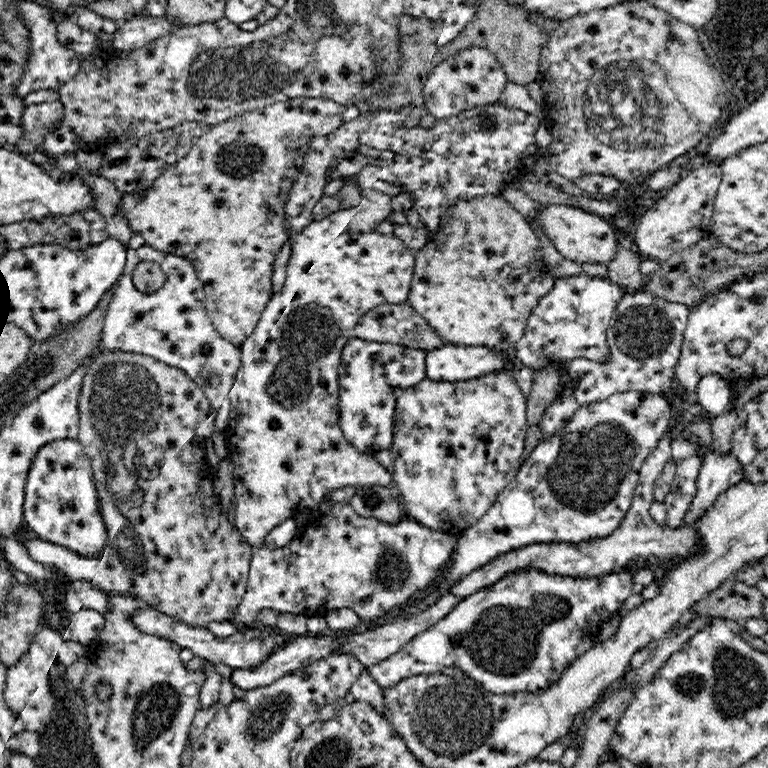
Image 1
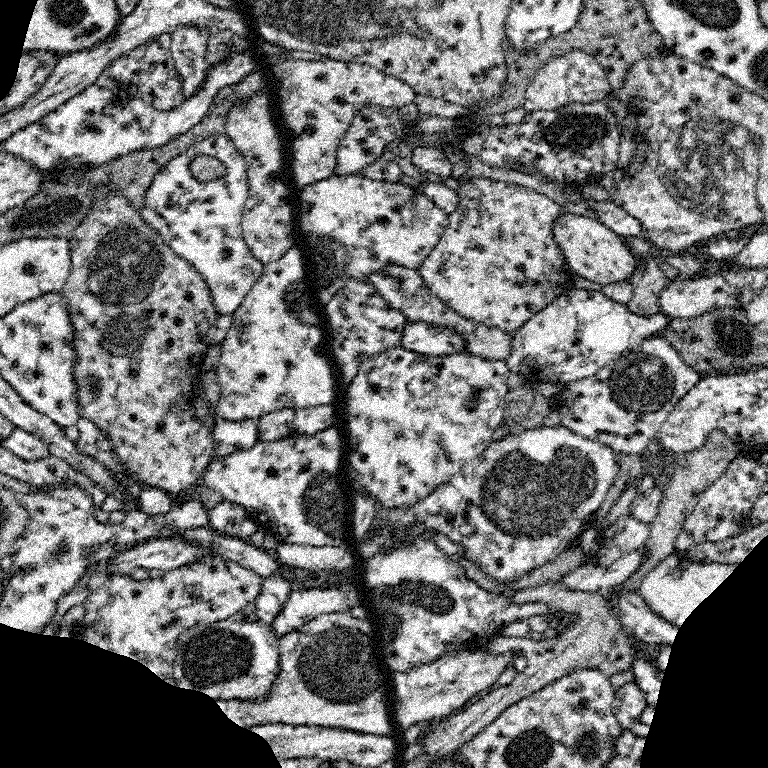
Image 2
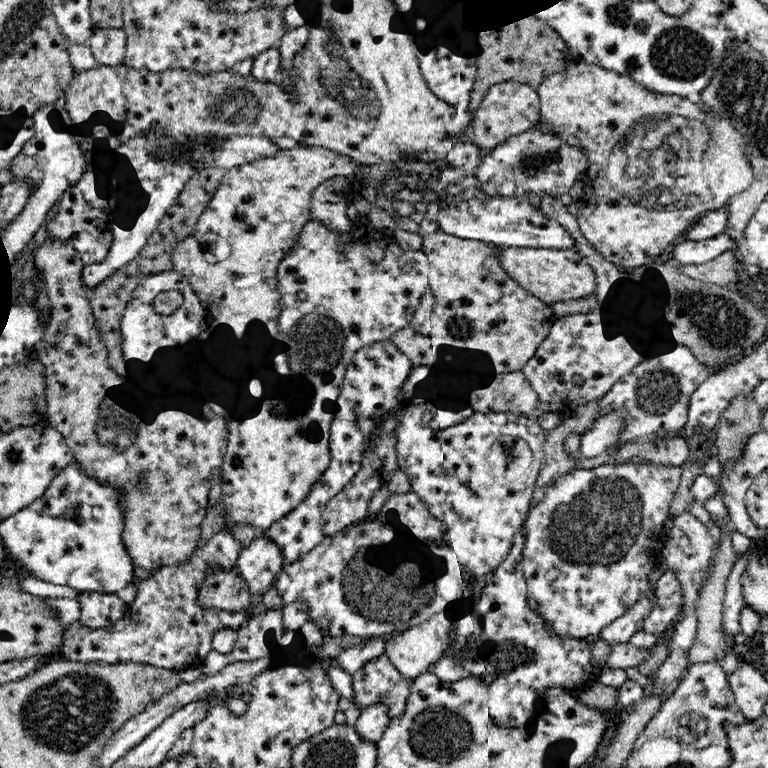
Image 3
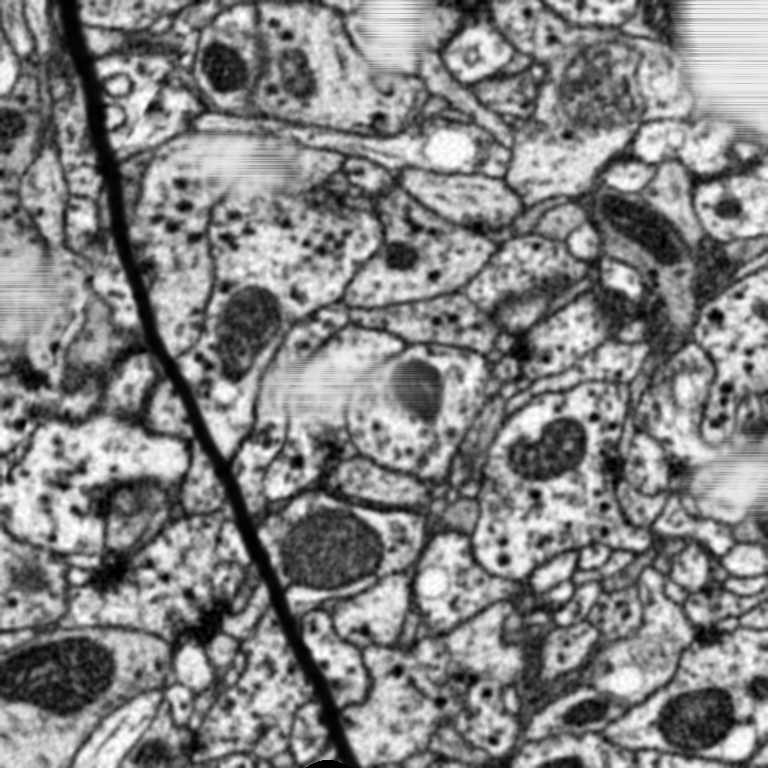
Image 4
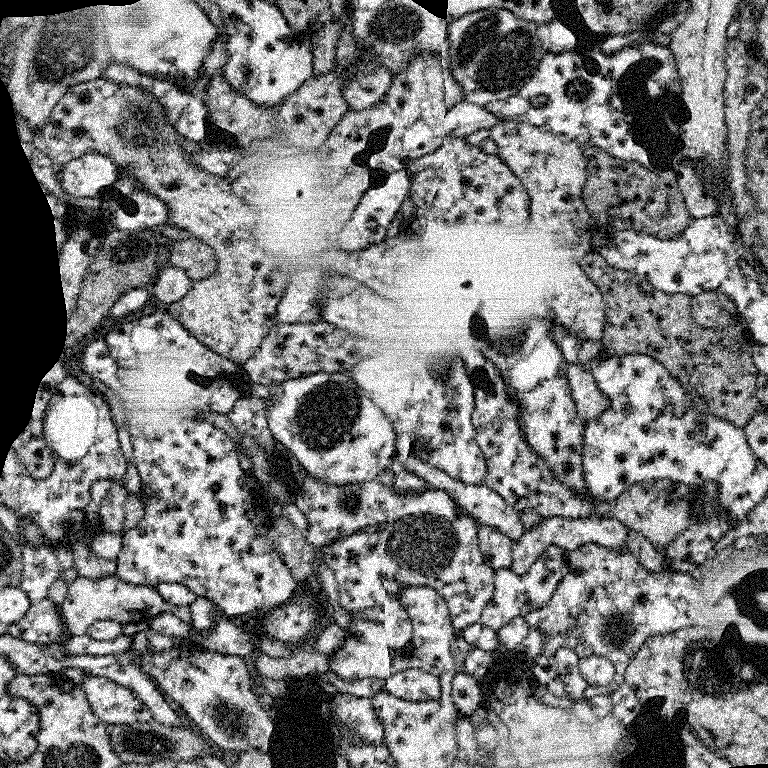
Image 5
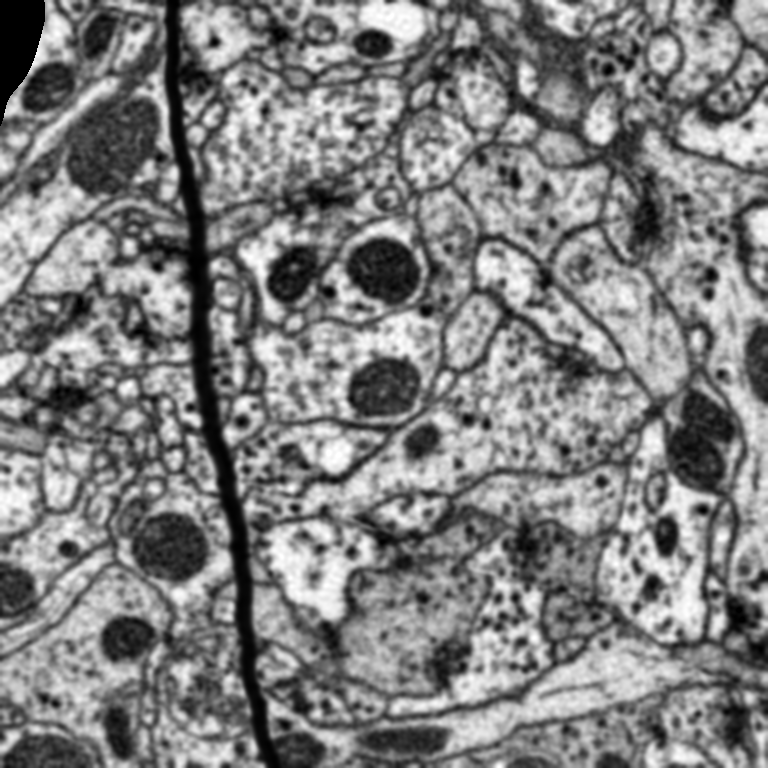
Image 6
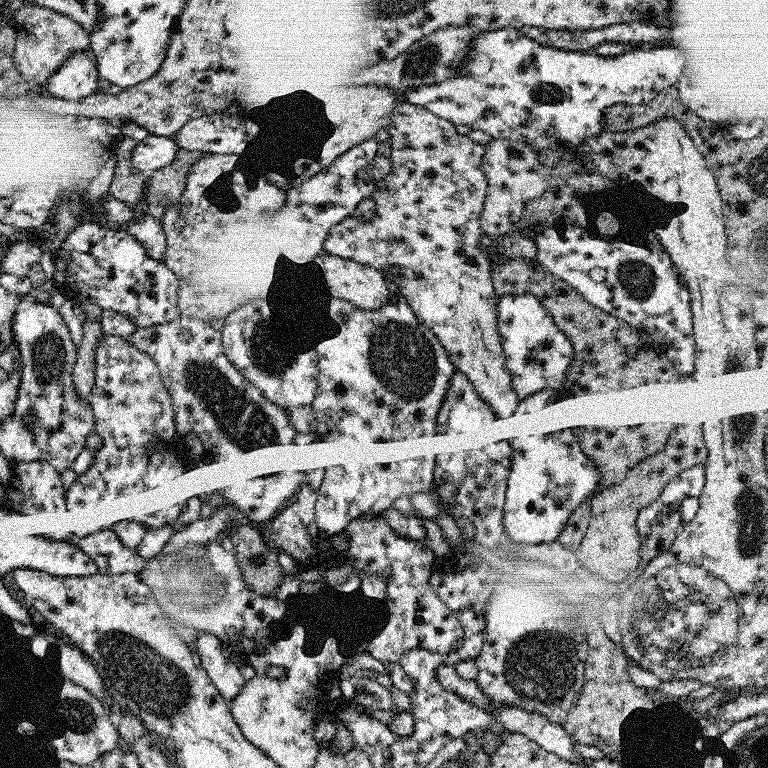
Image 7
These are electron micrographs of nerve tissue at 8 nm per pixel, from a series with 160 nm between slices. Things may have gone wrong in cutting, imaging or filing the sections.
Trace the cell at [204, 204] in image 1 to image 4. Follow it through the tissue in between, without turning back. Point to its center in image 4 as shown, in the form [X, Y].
[190, 173]

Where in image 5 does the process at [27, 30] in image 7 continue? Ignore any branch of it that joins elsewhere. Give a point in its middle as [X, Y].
[232, 312]

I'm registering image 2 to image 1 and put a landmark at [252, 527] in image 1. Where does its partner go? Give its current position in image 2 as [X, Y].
[224, 413]

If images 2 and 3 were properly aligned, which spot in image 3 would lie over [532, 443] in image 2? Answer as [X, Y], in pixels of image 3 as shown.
[576, 479]

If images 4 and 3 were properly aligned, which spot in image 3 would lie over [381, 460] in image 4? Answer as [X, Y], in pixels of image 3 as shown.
[438, 498]

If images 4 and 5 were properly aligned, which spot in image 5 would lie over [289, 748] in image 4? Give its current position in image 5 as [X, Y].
[507, 750]

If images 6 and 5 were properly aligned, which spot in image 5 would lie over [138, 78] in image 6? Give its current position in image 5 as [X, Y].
[154, 697]

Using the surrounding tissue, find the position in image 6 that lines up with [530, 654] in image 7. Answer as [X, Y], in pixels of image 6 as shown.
[181, 532]

